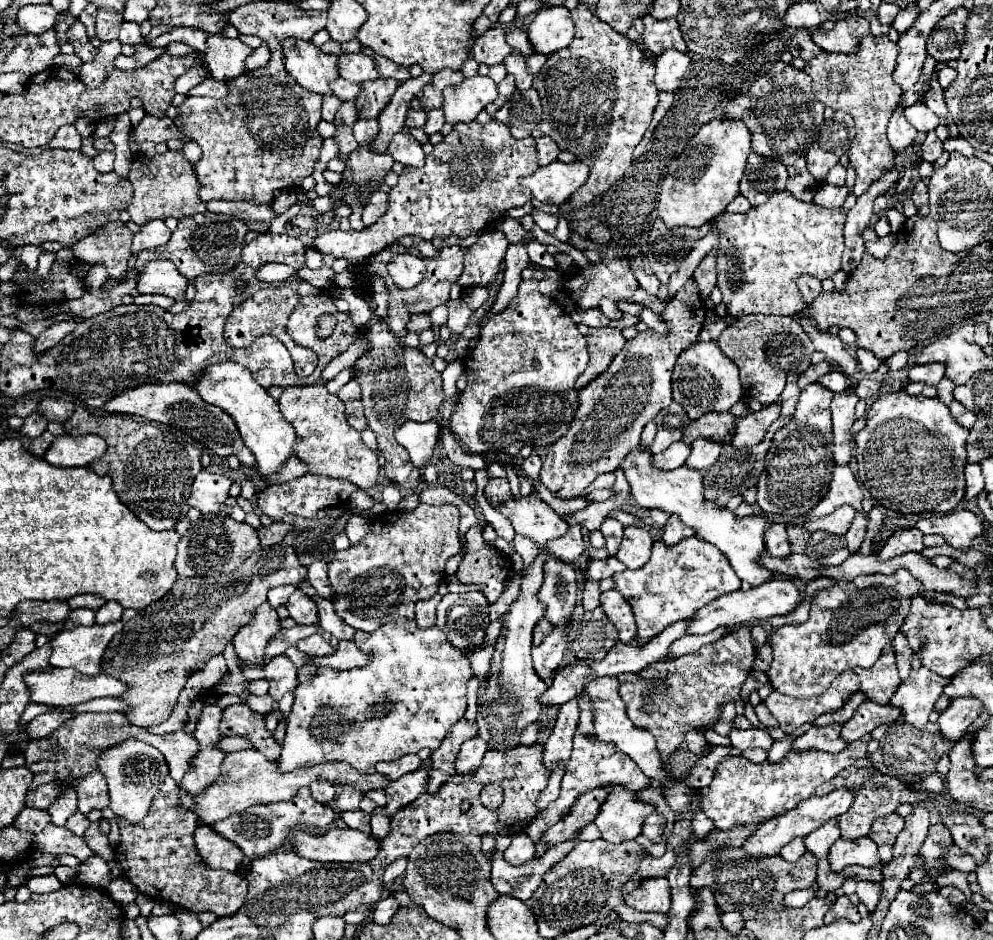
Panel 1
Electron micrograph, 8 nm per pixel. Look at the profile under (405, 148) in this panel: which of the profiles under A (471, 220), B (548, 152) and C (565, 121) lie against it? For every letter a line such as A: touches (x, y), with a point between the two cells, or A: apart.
A: touches (417, 167)
B: apart
C: apart

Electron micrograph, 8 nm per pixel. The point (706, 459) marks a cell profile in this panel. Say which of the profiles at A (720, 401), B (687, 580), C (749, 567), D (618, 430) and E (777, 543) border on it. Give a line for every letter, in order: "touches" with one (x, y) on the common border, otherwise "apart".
A: apart
B: apart
C: touches (693, 469)
D: apart
E: apart

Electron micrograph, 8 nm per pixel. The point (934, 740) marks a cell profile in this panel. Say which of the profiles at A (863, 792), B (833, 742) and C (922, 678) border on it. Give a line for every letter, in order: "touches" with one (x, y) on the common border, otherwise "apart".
A: touches (885, 773)
B: apart
C: touches (913, 724)

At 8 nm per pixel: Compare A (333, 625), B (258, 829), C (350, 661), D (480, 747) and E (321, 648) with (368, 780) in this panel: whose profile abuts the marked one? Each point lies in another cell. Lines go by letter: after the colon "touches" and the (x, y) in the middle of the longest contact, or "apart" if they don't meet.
A: apart
B: touches (260, 804)
C: apart
D: apart
E: apart

